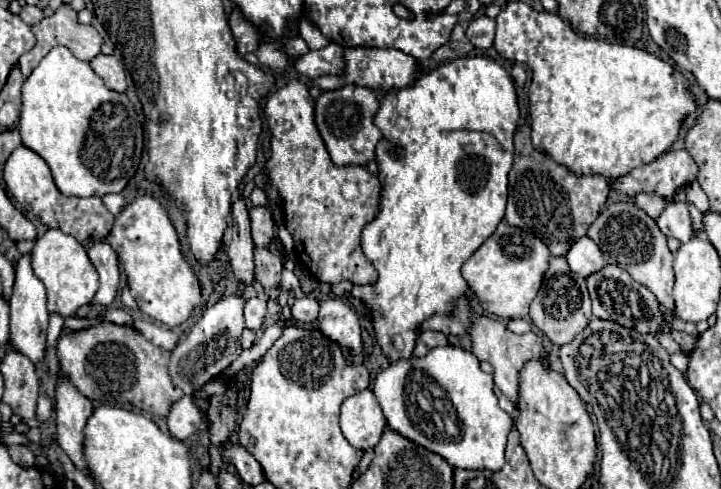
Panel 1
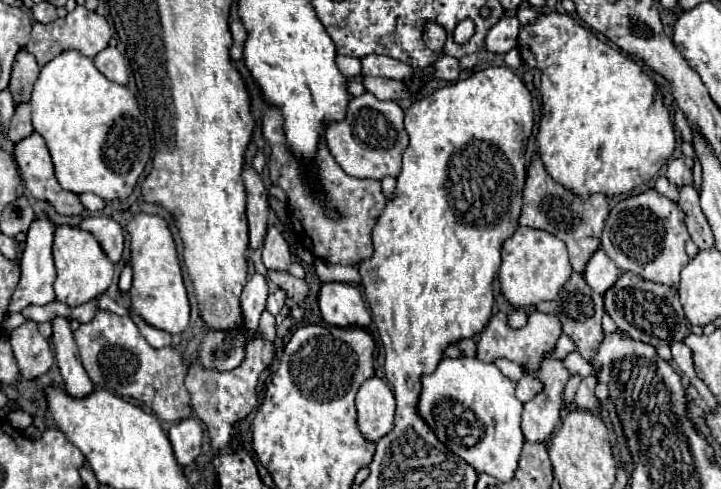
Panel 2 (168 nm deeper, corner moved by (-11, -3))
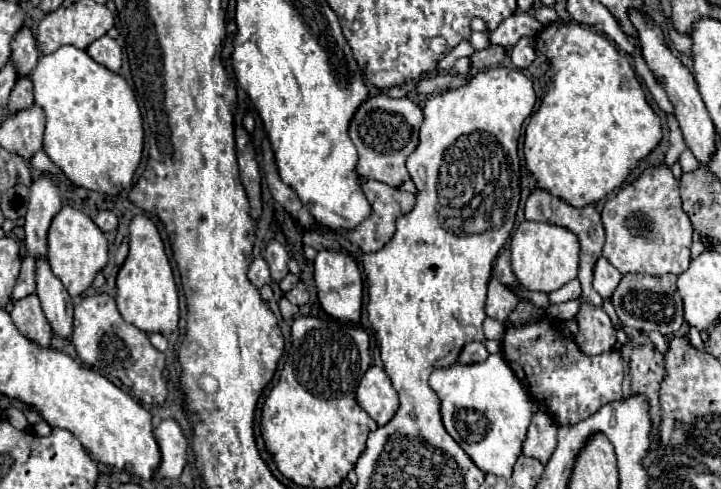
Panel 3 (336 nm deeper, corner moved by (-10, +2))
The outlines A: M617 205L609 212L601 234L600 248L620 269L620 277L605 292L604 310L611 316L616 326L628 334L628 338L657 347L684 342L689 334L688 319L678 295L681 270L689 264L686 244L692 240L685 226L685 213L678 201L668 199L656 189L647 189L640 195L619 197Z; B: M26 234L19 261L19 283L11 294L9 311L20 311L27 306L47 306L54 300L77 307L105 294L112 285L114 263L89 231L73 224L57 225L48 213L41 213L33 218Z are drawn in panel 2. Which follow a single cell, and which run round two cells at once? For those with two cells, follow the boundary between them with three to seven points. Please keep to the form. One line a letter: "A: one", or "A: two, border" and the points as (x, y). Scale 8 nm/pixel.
A: two, border (621, 273), (623, 271), (634, 272), (649, 280), (677, 288)
B: two, border (57, 225), (53, 233), (51, 246), (55, 270), (52, 288), (56, 299)

